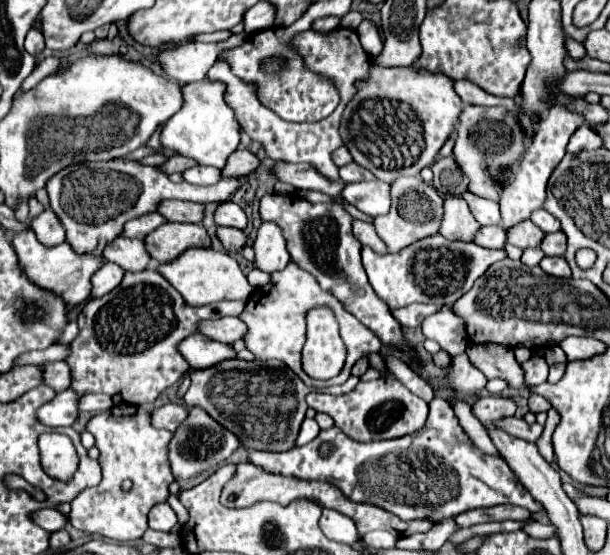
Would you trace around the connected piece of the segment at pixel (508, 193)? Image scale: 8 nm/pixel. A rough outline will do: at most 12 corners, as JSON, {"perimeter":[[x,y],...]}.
{"perimeter":[[552,106],[502,190],[502,226],[542,208],[580,114]]}

